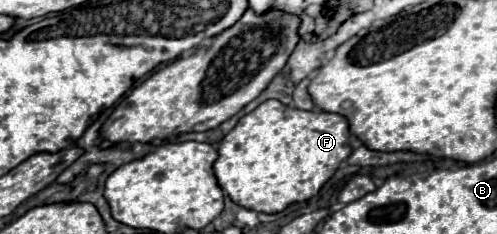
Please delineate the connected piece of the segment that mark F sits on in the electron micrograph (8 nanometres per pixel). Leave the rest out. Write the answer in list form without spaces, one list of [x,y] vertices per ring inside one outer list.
[[[265,100],[253,112],[245,114],[237,126],[219,144],[219,158],[215,162],[215,176],[229,198],[249,210],[275,214],[293,202],[305,202],[319,192],[319,188],[333,176],[337,166],[351,154],[349,124],[341,114],[307,112],[281,104],[279,100]]]

